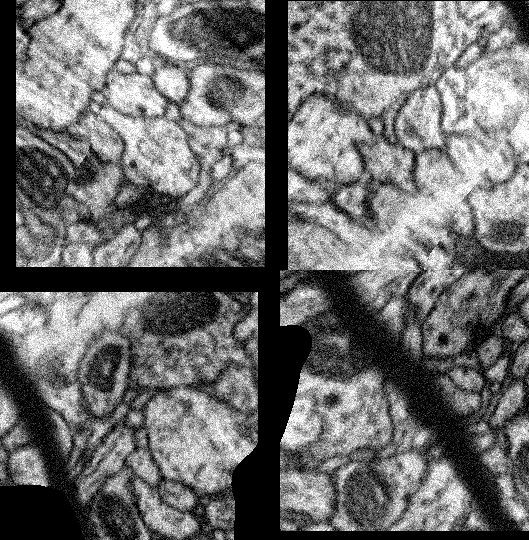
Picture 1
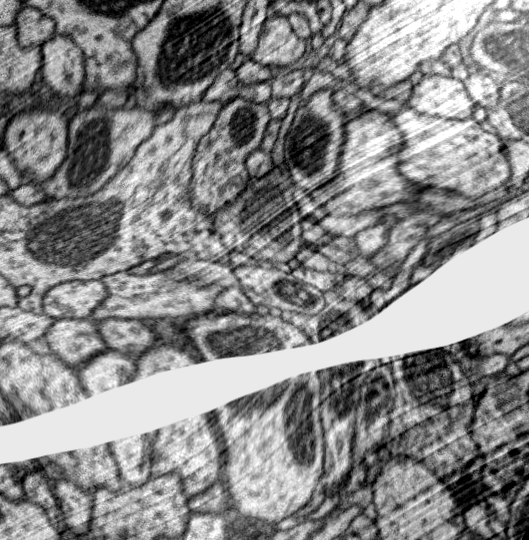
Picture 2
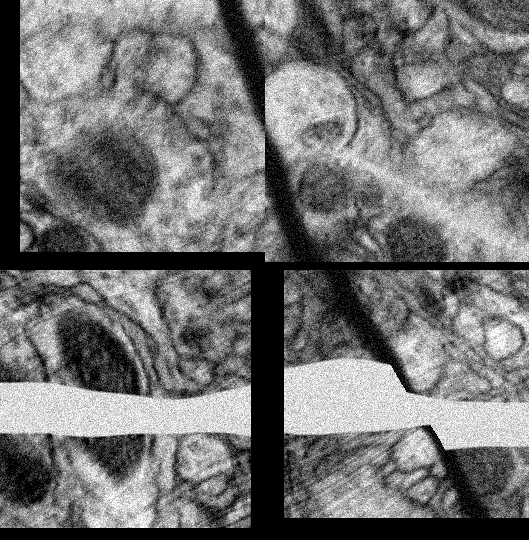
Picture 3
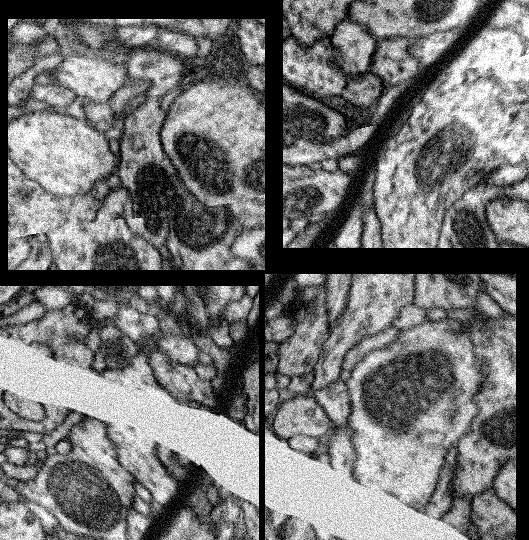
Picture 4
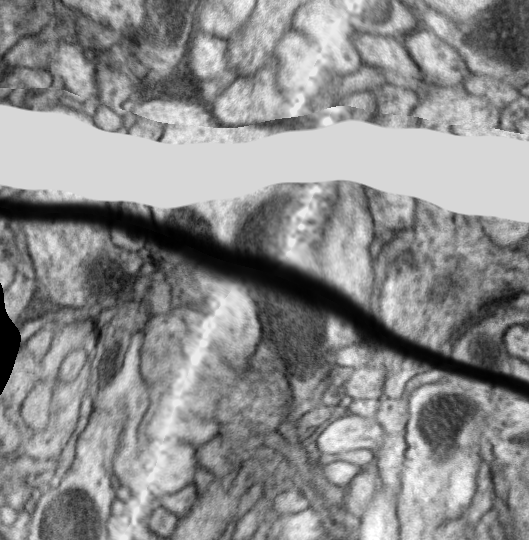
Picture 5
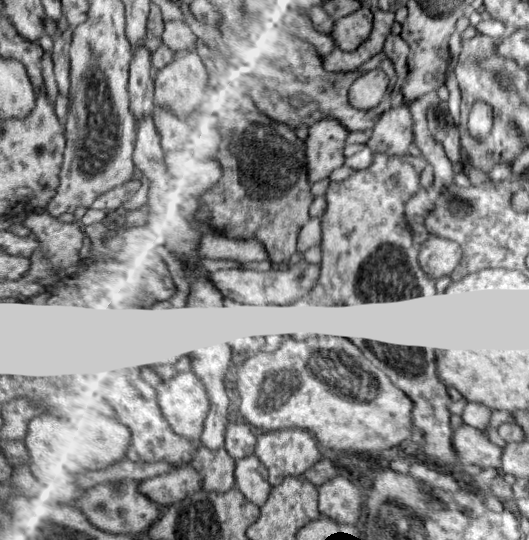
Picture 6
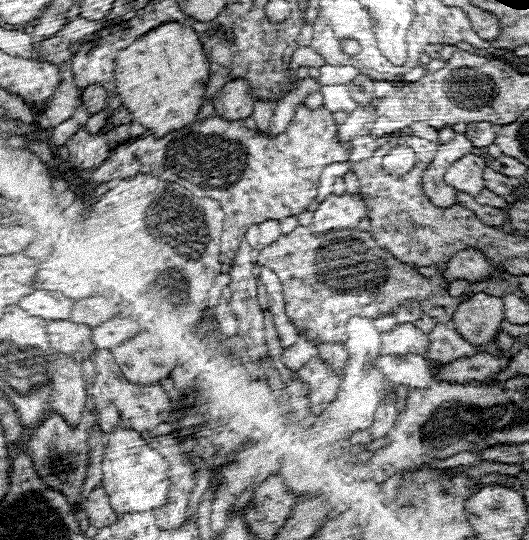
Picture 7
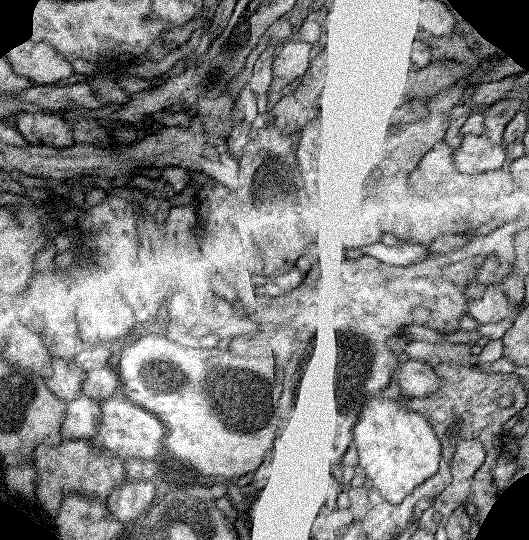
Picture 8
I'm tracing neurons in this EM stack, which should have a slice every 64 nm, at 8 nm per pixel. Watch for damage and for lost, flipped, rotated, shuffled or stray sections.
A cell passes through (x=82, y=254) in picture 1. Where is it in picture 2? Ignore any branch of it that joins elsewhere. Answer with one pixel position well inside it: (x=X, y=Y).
(x=312, y=259)

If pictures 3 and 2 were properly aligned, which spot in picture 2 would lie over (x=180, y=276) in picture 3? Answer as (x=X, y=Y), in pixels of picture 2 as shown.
(x=200, y=176)

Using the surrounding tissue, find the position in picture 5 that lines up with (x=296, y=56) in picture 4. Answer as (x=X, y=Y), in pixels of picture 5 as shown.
(x=241, y=96)

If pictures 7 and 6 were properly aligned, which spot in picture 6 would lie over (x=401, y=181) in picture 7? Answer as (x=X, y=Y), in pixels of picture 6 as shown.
(x=349, y=92)

